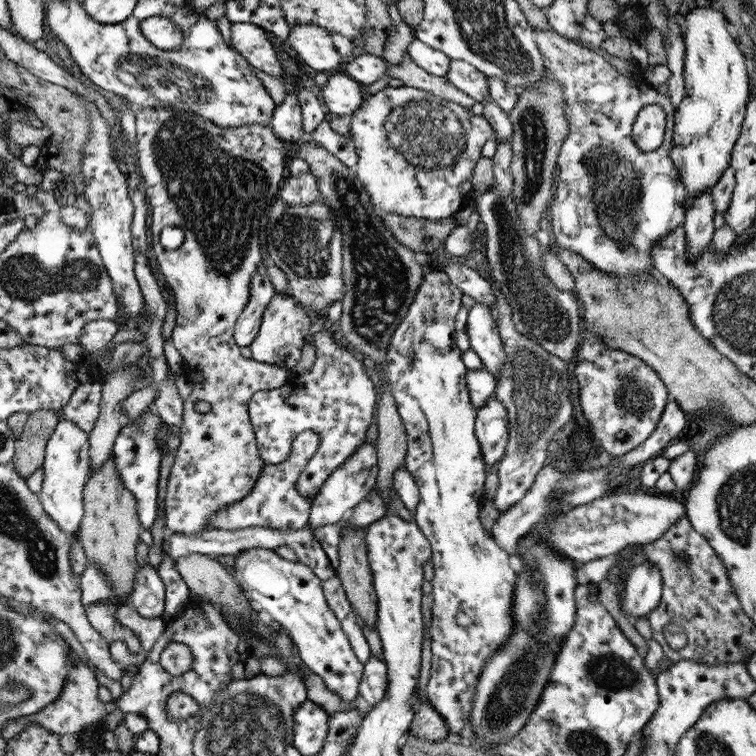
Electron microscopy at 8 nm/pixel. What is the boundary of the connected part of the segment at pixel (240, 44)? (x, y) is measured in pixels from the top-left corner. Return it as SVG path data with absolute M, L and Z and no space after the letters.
M249 22L231 23L232 46L241 53L254 68L281 78L282 65L274 52L270 34L257 24Z

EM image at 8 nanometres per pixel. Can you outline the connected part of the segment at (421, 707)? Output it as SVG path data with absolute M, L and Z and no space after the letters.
M417 688L413 694L412 708L414 709L414 721L407 734L414 735L414 738L420 738L420 740L428 740L428 742L440 742L440 740L452 738L444 717L434 711L426 697L424 700L420 699Z

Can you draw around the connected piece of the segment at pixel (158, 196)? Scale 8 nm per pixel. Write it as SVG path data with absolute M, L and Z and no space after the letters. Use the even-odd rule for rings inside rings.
M168 106L161 108L136 108L135 111L135 127L137 132L137 149L136 163L138 164L139 173L137 179L140 182L141 189L150 205L150 236L149 241L154 249L160 272L163 274L168 288L173 291L176 299L176 324L171 336L174 348L180 353L184 359L182 372L191 378L194 383L194 388L184 397L184 416L182 424L179 426L179 435L181 443L175 451L175 463L172 464L170 475L167 484L167 493L164 501L166 513L166 530L167 533L182 533L185 535L200 535L202 531L212 529L210 520L216 516L218 512L224 512L229 504L237 503L244 500L245 496L253 490L254 484L260 479L261 472L264 470L266 462L261 456L260 449L257 444L256 432L253 428L252 417L249 415L249 402L254 394L258 391L266 391L281 388L288 380L295 378L292 371L278 368L271 364L250 364L250 359L242 357L240 353L240 345L236 341L235 327L237 320L242 314L248 300L250 300L250 278L256 272L256 264L260 264L260 240L258 234L250 234L250 232L258 232L258 224L260 218L264 216L264 210L276 201L279 196L279 189L284 178L284 170L286 170L286 145L283 140L280 140L269 125L262 124L247 124L241 127L224 127L214 124L212 120L197 114L188 114L188 112L174 112ZM166 227L181 228L185 235L184 244L177 250L166 250L160 245L160 232ZM199 401L208 402L211 408L208 413L198 413L194 409L194 405Z

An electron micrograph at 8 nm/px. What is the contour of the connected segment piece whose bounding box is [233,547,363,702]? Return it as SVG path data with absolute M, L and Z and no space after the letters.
M251 548L235 554L234 573L251 607L280 624L295 644L299 662L318 674L325 685L342 700L350 702L359 694L363 664L354 654L340 621L324 596L323 580L301 562L280 557L274 549Z

